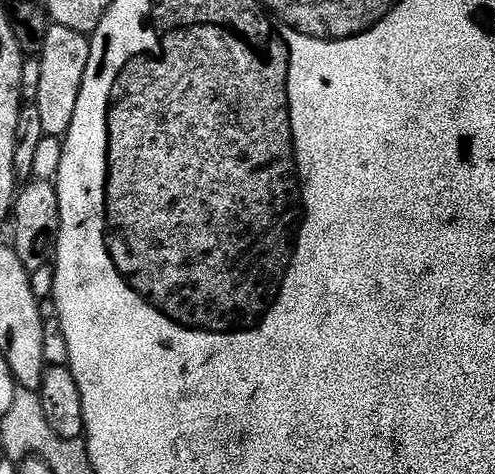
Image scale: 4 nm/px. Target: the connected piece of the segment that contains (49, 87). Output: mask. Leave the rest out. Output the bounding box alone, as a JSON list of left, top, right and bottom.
[35,25,90,139]

